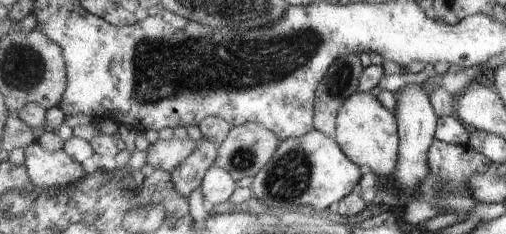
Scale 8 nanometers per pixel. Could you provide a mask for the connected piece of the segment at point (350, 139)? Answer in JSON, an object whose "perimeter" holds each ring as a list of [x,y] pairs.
{"perimeter":[[[369,92],[353,93],[339,109],[335,138],[345,155],[377,177],[394,175],[399,159],[400,134],[396,113],[389,111],[377,96]]]}

